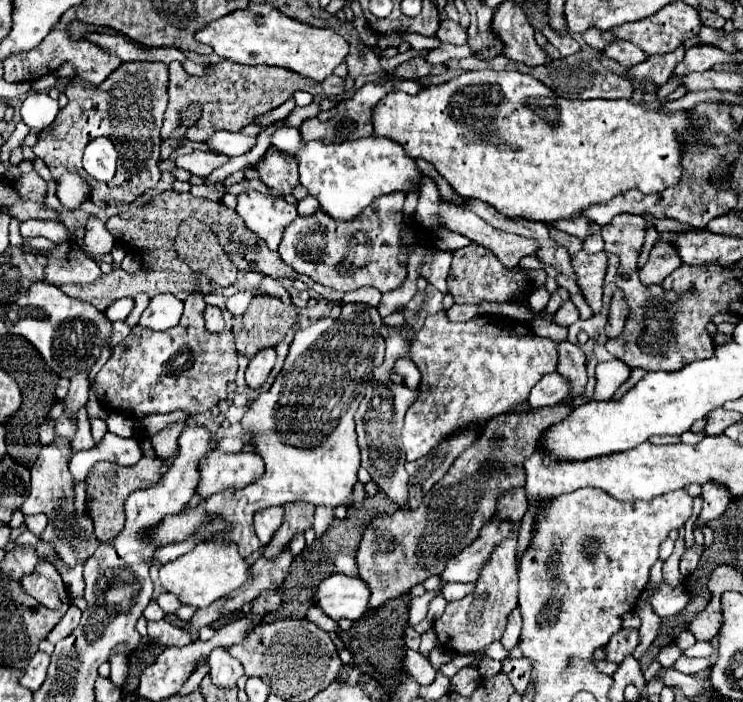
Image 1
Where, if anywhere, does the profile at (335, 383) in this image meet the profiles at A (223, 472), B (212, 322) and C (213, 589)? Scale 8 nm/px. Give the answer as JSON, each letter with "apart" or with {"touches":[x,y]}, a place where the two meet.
{"A":{"touches":[245,485]},"B":"apart","C":{"touches":[230,542]}}

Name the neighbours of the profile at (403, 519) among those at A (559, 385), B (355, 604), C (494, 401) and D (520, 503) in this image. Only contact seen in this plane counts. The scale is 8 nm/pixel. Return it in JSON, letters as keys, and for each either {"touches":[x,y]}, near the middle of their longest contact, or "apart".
{"A":{"touches":[559,401]},"B":{"touches":[369,591]},"C":{"touches":[497,415]},"D":{"touches":[506,492]}}

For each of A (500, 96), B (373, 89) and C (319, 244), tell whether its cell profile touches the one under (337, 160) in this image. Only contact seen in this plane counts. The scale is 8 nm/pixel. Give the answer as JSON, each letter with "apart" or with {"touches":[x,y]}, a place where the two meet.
{"A":{"touches":[397,142]},"B":{"touches":[330,142]},"C":{"touches":[362,210]}}

